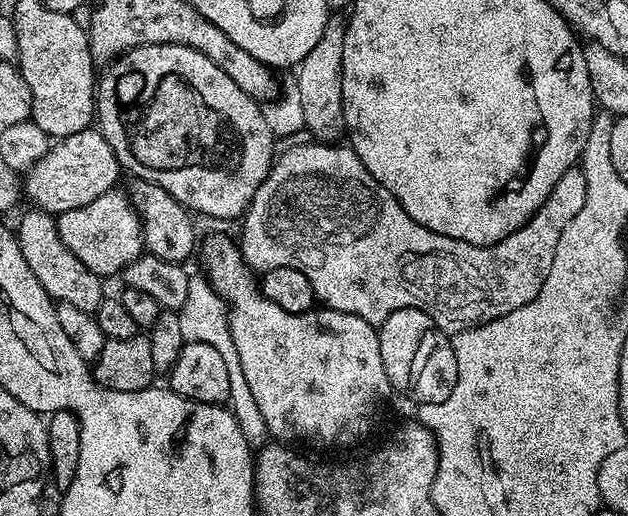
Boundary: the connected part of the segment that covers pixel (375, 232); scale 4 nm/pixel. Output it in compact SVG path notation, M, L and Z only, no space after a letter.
M312 141L285 147L282 152L276 156L269 176L259 185L243 216L239 234L241 252L257 273L297 267L307 273L311 289L315 289L318 300L328 310L358 315L374 325L387 321L399 309L414 307L426 311L442 331L456 333L478 323L495 321L527 305L543 289L543 281L551 273L563 229L571 225L579 209L583 209L583 201L587 201L587 181L580 166L575 165L555 181L555 189L551 189L547 201L518 231L490 247L476 247L467 241L443 237L407 217L407 209L367 173L363 161L348 145Z

